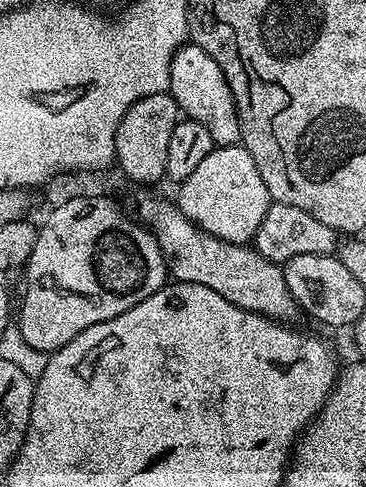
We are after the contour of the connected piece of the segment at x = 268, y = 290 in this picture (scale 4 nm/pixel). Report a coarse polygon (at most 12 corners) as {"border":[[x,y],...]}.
{"border":[[146,197],[141,224],[175,282],[245,313],[299,316],[279,262],[204,232],[173,200]]}

